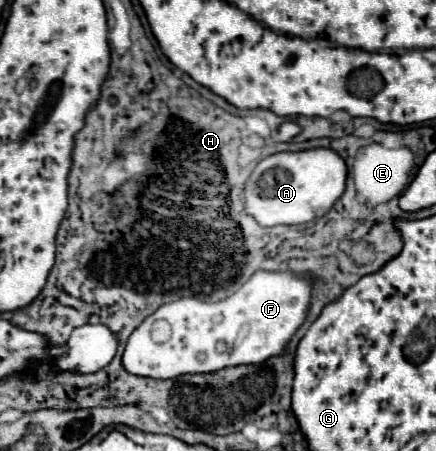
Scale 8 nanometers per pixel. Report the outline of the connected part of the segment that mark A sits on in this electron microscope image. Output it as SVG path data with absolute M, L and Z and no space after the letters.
M328 148L280 152L258 162L244 188L244 212L260 226L296 226L324 216L344 194L346 164Z

